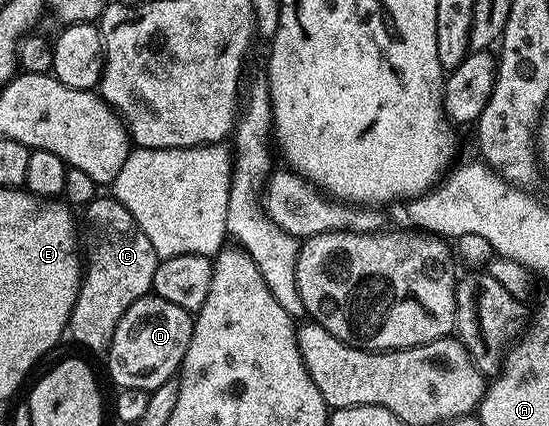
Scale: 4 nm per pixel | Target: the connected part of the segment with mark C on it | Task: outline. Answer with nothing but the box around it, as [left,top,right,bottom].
[68,195,158,354]

